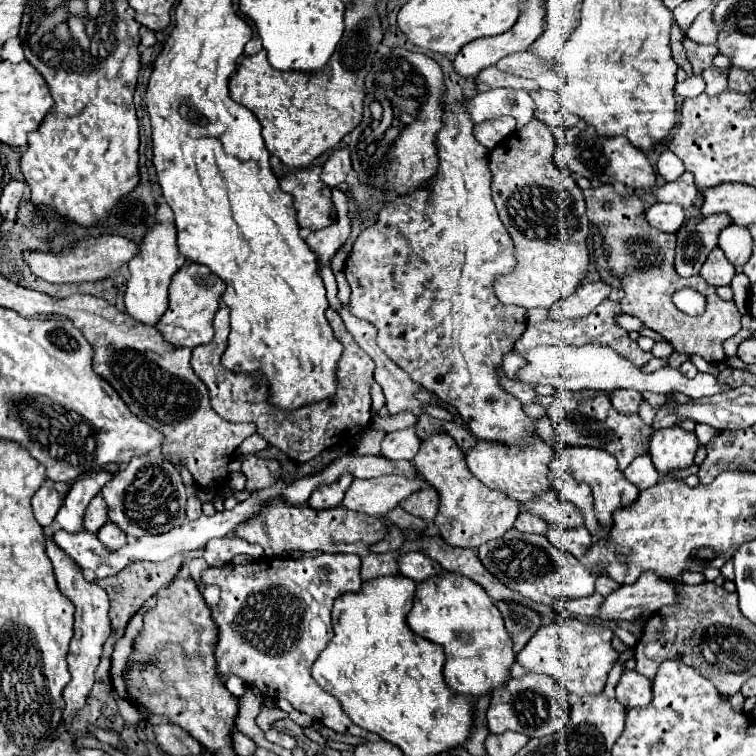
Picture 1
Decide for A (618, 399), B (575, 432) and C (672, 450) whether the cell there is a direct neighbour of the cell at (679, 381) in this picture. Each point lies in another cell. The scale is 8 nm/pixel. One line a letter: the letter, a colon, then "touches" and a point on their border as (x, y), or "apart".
A: touches (626, 388)
B: touches (568, 390)
C: apart

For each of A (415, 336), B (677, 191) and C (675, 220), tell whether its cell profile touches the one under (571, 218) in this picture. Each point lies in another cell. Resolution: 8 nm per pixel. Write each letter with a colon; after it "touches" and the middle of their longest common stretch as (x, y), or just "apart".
A: touches (509, 236)
B: apart
C: apart

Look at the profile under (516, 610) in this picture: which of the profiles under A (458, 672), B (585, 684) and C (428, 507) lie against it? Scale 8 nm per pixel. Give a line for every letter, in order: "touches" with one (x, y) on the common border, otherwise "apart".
A: touches (505, 627)
B: touches (530, 638)
C: apart

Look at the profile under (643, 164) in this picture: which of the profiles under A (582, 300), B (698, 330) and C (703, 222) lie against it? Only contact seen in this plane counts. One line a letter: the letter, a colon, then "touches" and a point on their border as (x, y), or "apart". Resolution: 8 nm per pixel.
A: apart
B: touches (602, 183)
C: apart

